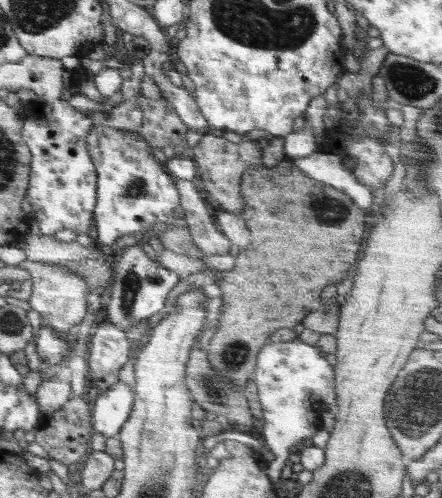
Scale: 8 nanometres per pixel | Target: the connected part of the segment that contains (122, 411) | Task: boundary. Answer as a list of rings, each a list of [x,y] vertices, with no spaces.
[[[119,381],[91,402],[92,430],[104,437],[120,433],[134,405],[133,389]]]

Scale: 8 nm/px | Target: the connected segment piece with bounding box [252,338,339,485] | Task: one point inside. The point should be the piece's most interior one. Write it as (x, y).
(295, 385)

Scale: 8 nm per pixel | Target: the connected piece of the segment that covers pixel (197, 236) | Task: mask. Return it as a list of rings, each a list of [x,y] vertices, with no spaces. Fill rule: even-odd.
[[[178,179],[177,182],[181,191],[181,205],[187,209],[184,221],[193,243],[202,254],[228,254],[233,244],[216,225],[214,216],[198,193],[198,186],[197,181]]]

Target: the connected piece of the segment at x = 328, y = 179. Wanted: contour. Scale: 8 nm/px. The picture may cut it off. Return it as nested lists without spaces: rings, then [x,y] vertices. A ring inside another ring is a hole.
[[[316,150],[303,157],[291,157],[294,165],[302,172],[317,181],[341,189],[352,197],[354,204],[370,213],[372,193],[344,167],[344,162],[336,153]]]

